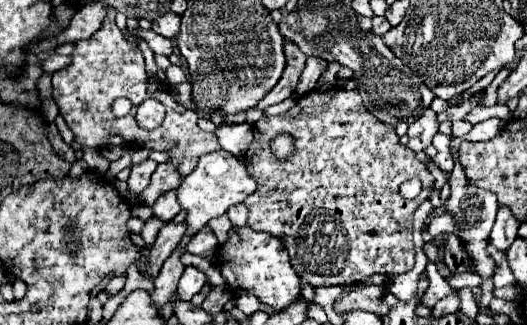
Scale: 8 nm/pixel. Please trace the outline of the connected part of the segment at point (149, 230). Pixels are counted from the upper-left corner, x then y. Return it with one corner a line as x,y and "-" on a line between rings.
152,216
146,224
144,224
144,228
142,228
142,232
140,232
140,236
144,238
144,242
146,242
146,246
152,246
154,244
154,240
156,240
156,234
158,234
158,230
164,226
164,222
162,220
158,220
156,216

